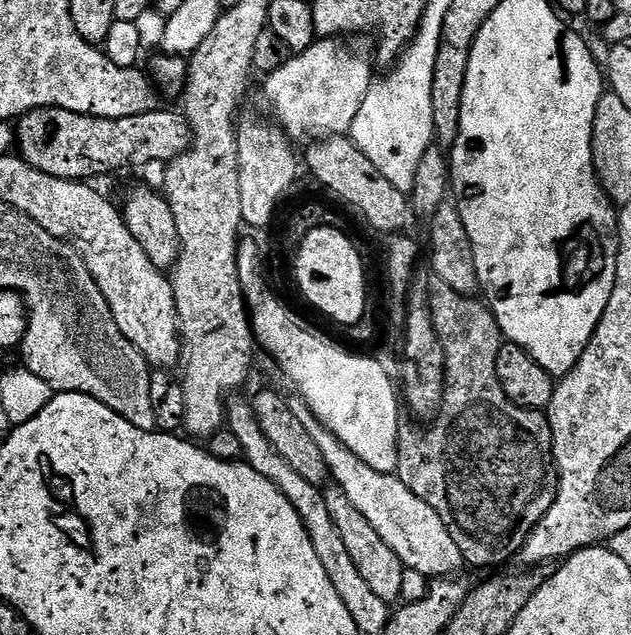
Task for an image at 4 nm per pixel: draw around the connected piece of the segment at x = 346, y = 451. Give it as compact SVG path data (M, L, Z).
M288 397L287 403L293 416L301 420L305 432L313 436L317 448L321 448L321 456L325 456L325 464L329 464L334 485L343 491L349 504L353 504L353 508L357 508L357 512L361 512L361 516L365 516L365 520L377 528L381 540L385 540L385 544L397 552L406 569L421 572L428 580L455 576L460 573L459 569L464 569L461 548L453 544L449 528L445 528L441 516L437 516L437 512L433 512L425 500L413 496L413 492L409 492L409 488L405 488L403 481L395 474L382 474L365 464L365 460L358 458L348 446L337 440L335 433L323 425L323 421L302 398Z

